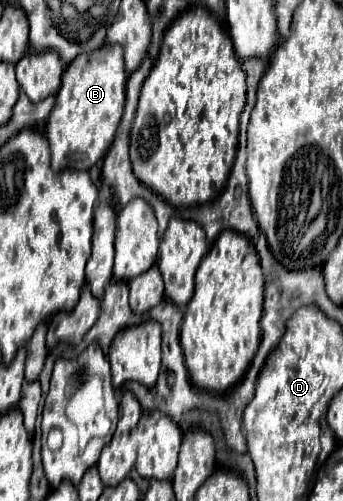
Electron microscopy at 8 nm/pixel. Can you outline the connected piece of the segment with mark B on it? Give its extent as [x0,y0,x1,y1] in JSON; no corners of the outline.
[46,44,126,170]

